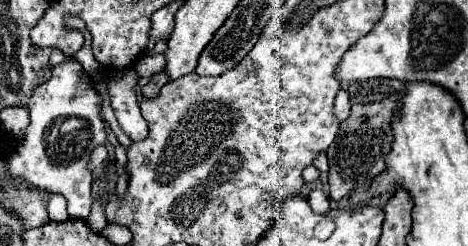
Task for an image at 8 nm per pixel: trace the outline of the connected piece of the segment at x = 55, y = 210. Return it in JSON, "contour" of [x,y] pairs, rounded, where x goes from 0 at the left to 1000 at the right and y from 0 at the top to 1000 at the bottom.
{"contour":[[[115,793],[103,817],[103,866],[111,898],[145,898],[145,866],[141,866],[141,817],[132,817],[128,793]]]}

